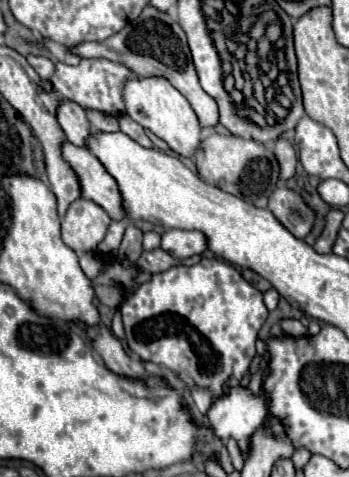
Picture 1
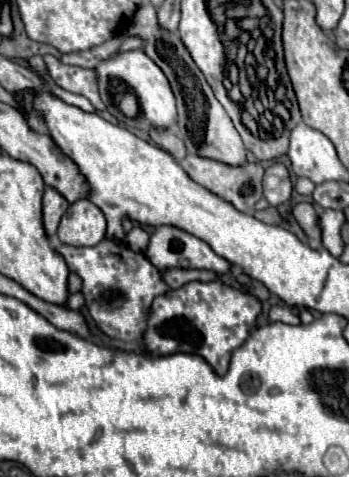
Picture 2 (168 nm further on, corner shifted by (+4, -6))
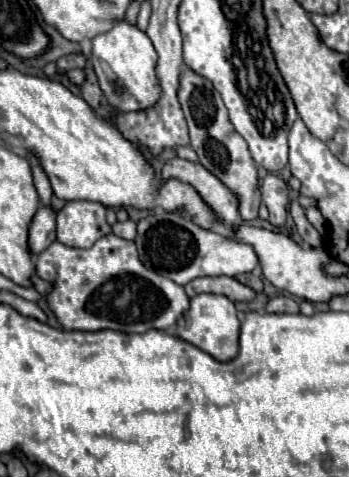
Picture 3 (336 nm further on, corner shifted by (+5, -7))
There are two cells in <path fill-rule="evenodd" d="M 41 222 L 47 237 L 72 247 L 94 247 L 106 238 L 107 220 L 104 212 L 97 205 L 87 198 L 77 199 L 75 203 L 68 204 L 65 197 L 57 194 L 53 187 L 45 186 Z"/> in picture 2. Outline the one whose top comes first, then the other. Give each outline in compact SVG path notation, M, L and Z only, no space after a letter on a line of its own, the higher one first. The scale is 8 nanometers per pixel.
M45 186L45 191L42 197L42 215L45 235L51 239L56 239L59 223L62 215L69 204L63 195L57 194L53 187Z
M87 198L69 204L61 217L56 241L72 247L94 247L106 238L107 220L104 212Z

